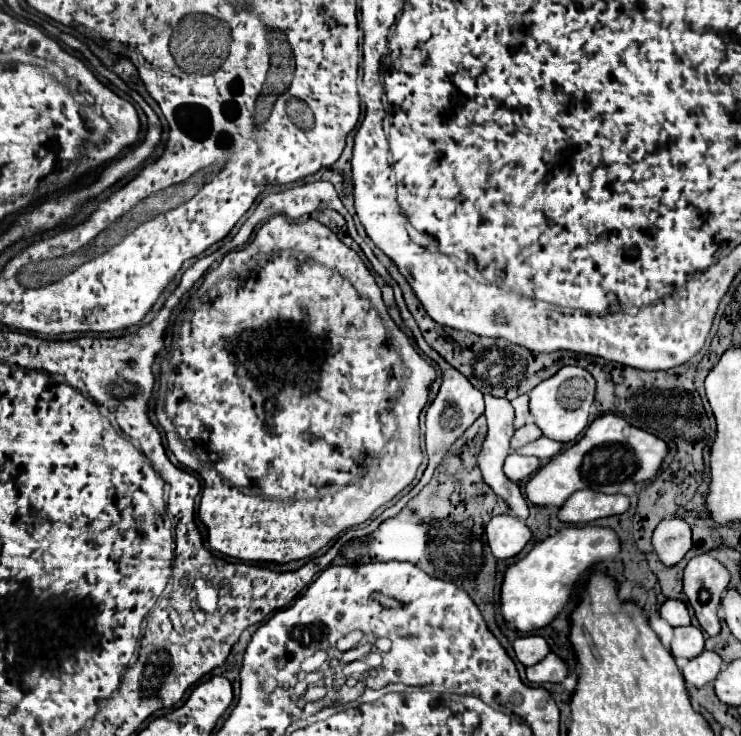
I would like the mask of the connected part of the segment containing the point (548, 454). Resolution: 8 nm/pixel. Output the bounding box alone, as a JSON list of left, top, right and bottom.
[517,436,563,460]

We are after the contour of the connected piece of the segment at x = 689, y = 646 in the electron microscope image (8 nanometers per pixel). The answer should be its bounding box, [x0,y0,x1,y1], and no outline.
[671,626,705,658]

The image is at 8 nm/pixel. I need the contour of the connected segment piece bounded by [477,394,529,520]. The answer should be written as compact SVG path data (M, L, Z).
M487 394L487 396L485 396L485 418L487 418L489 430L487 430L483 448L481 448L481 452L479 452L479 456L477 456L477 464L479 464L479 470L481 470L481 474L483 474L483 482L487 482L489 488L491 488L499 498L503 498L503 500L507 502L507 506L509 506L509 510L511 510L513 516L517 516L517 518L521 518L521 520L527 520L529 508L527 508L525 498L521 496L519 486L515 486L515 484L503 474L503 462L505 462L505 458L507 458L507 454L509 454L509 440L511 440L511 436L513 436L513 432L515 432L515 430L513 430L513 406L511 406L511 402L505 400L505 398L493 398L493 396Z

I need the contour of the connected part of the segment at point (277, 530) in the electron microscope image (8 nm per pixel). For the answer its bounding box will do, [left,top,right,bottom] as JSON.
[155,214,435,564]

